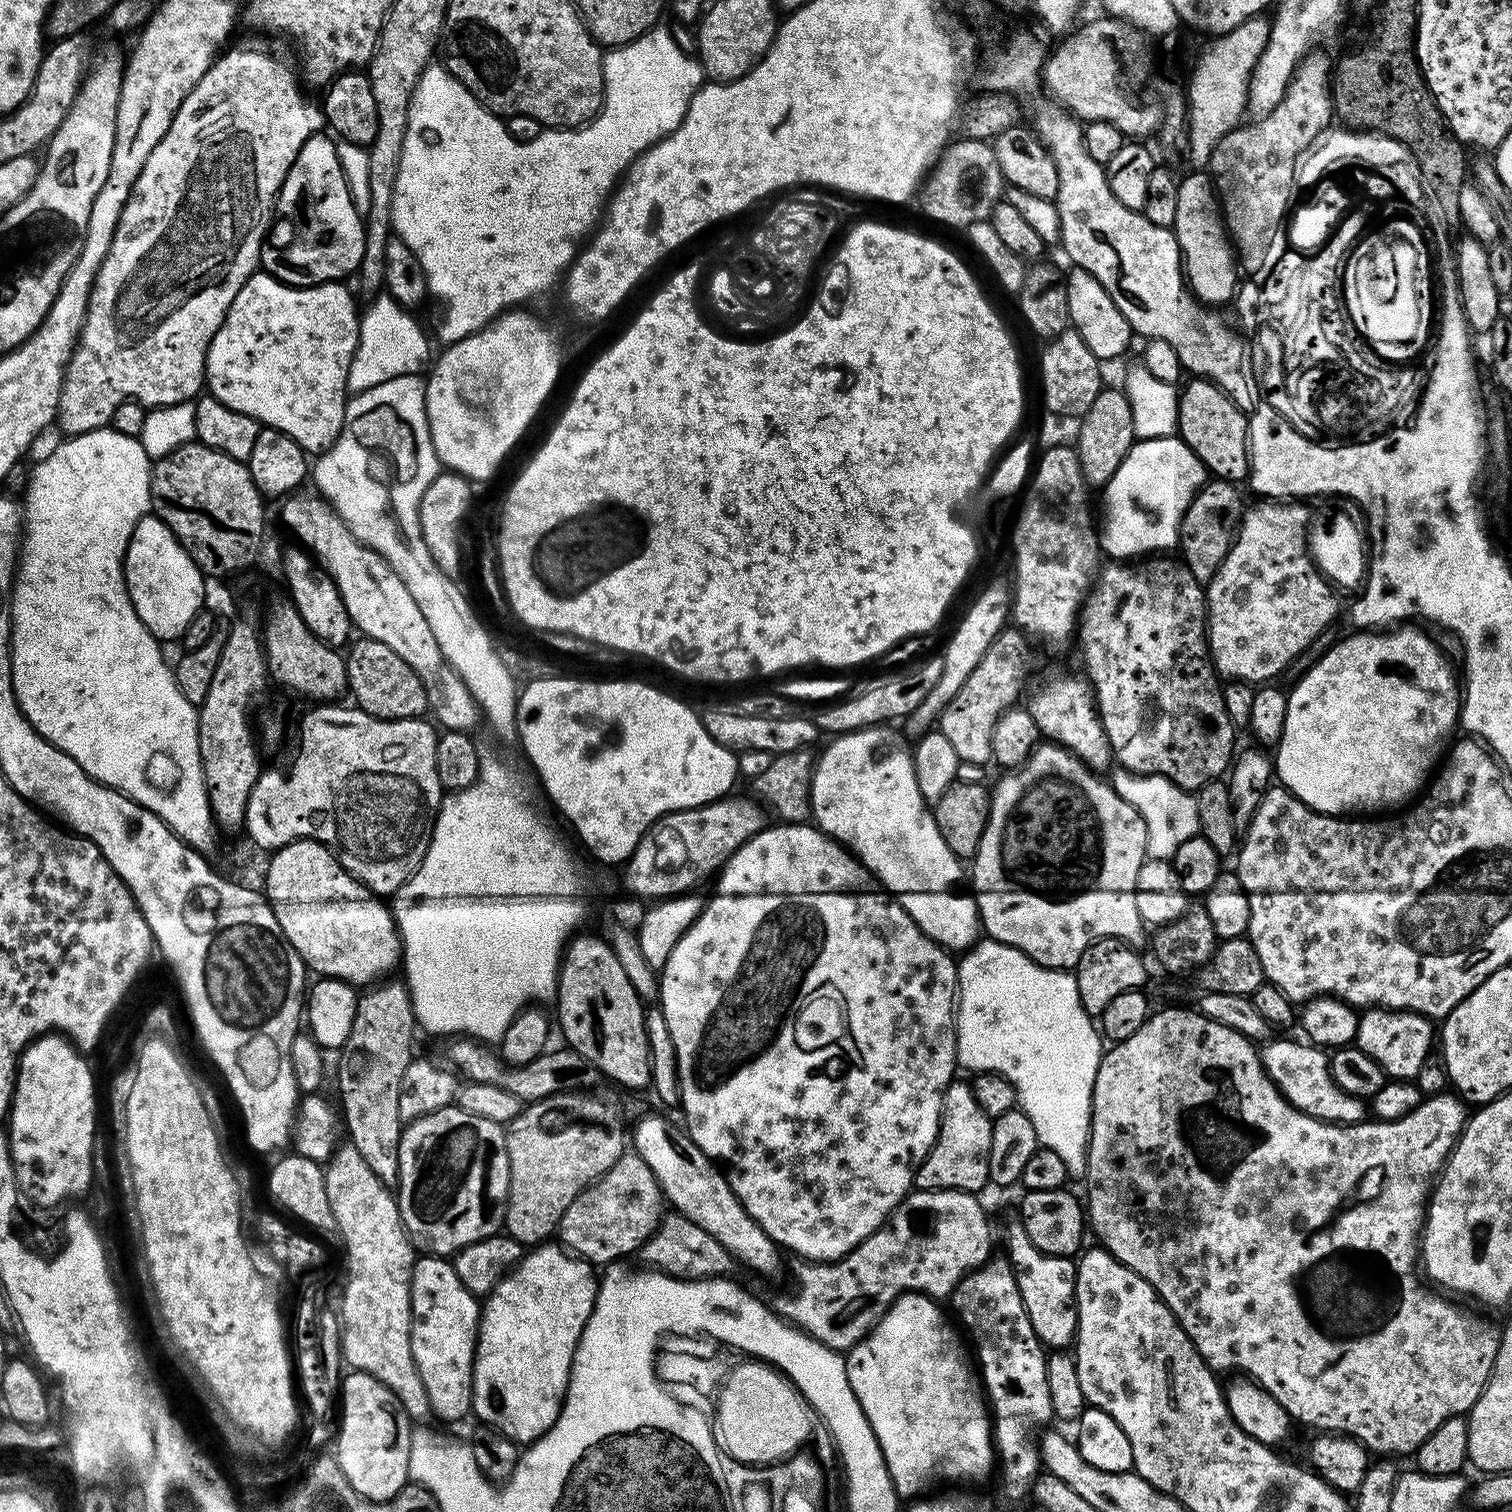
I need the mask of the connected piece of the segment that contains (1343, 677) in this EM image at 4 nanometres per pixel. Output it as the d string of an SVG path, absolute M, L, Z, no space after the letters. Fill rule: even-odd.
M1396 626L1391 630L1360 630L1355 633L1357 636L1348 636L1345 640L1337 639L1332 647L1319 657L1320 661L1290 688L1286 722L1280 735L1282 742L1277 743L1274 748L1274 772L1278 778L1280 775L1279 783L1283 787L1293 792L1305 806L1313 808L1315 812L1343 817L1345 814L1380 814L1383 813L1380 812L1383 808L1399 809L1396 808L1399 804L1407 805L1417 799L1418 793L1429 783L1434 769L1441 763L1453 739L1452 731L1458 728L1462 700L1458 695L1458 684L1452 681L1447 666L1439 660L1440 652L1436 649L1435 642L1422 629L1412 627L1416 626Z

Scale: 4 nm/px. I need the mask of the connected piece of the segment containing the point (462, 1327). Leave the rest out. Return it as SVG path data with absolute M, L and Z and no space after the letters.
M424 1254L415 1261L412 1269L412 1353L426 1386L431 1411L436 1411L444 1420L460 1420L472 1412L472 1364L476 1361L481 1313L481 1301L466 1290L447 1259Z

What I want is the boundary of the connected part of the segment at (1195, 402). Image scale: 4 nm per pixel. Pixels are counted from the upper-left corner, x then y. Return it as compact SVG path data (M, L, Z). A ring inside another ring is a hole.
M1192 378L1189 381L1179 393L1180 439L1188 443L1192 453L1213 477L1233 482L1243 481L1243 476L1245 479L1250 472L1249 417L1245 409L1240 408L1219 384L1203 378Z

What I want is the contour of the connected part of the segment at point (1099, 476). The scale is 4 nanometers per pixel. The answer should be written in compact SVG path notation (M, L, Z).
M1104 386L1087 413L1079 421L1079 432L1076 435L1076 448L1080 453L1080 464L1088 468L1087 475L1095 486L1103 486L1114 478L1122 458L1130 454L1132 445L1138 437L1134 428L1134 410L1123 387L1109 388Z

